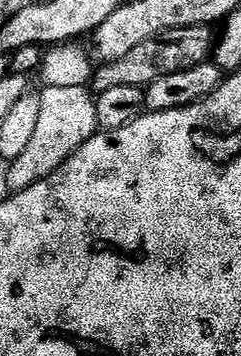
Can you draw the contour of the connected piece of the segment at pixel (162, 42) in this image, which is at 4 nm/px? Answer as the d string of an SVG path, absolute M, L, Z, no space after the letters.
M206 24L166 30L160 36L142 42L142 46L134 46L134 50L126 54L126 58L101 63L92 73L91 91L99 94L111 90L113 86L145 89L150 82L166 74L178 74L178 70L190 70L190 66L209 63L218 39L217 33L212 31L213 29Z

